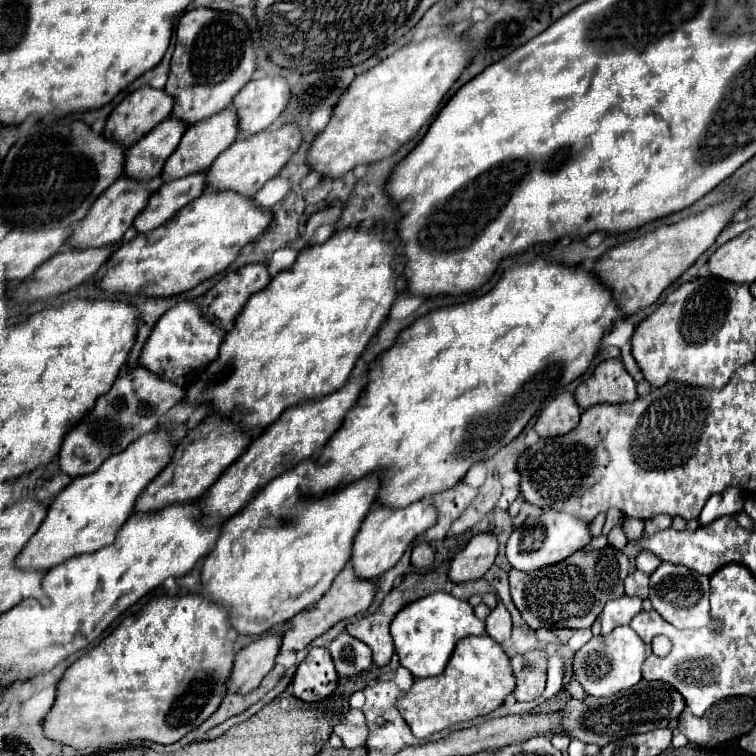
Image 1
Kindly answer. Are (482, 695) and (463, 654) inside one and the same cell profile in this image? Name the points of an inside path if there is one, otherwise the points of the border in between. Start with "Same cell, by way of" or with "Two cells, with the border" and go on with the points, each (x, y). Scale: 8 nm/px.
Same cell, by way of (487, 693), (495, 686)

